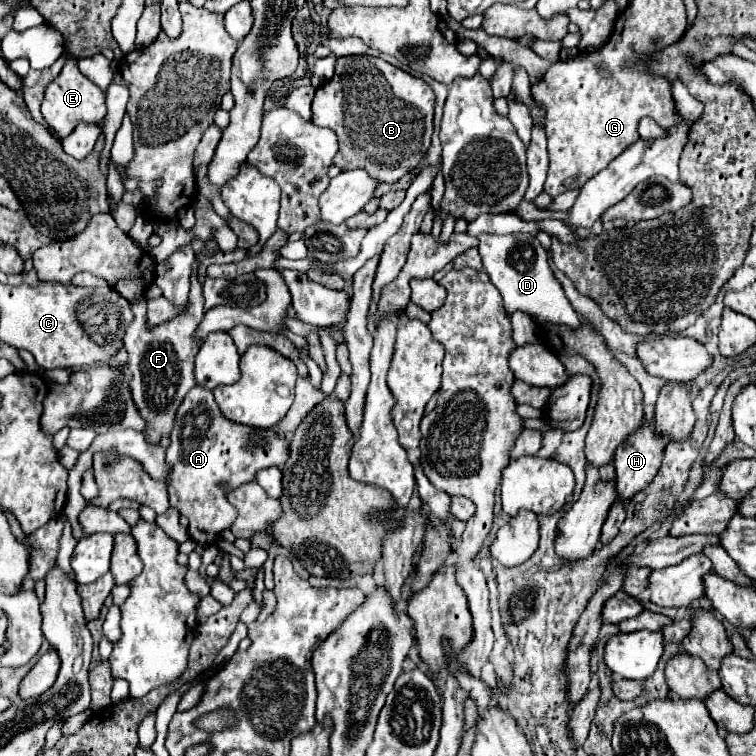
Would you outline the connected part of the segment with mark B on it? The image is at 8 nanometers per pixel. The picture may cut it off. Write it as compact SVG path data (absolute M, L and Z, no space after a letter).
M338 57L334 77L316 89L312 113L314 125L328 127L338 135L340 151L334 165L342 171L366 169L382 183L394 183L416 169L430 147L434 91L420 77L380 57Z

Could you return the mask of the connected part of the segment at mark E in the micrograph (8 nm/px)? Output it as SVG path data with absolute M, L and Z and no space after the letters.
M74 59L66 61L62 73L44 91L44 101L42 101L42 117L44 117L44 121L52 127L52 131L60 139L64 139L66 135L70 135L70 131L76 127L78 121L100 123L100 119L104 119L104 115L106 115L106 97L100 91L100 87L94 85L90 79L86 79L80 73Z

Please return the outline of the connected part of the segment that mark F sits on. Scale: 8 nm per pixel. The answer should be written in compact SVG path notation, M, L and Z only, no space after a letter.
M196 263L192 275L190 289L190 307L182 317L176 317L168 323L162 323L154 329L146 327L146 297L138 297L130 301L130 309L134 319L126 327L124 347L128 351L128 369L130 369L130 389L134 395L134 403L138 403L138 411L150 423L146 435L150 435L150 443L158 443L162 433L170 433L174 425L174 415L178 411L178 403L182 403L184 395L196 385L194 379L194 357L198 353L198 341L192 339L198 323L202 321L202 287L196 277Z

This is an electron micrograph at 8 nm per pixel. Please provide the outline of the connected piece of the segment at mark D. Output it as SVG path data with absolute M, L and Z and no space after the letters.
M480 233L478 235L478 249L484 263L484 271L488 273L492 285L500 291L504 299L506 311L524 311L532 319L546 323L564 323L572 329L580 327L578 313L570 307L558 279L554 277L548 265L548 253L540 245L540 241L530 233L510 233L510 235L496 235L496 233Z

